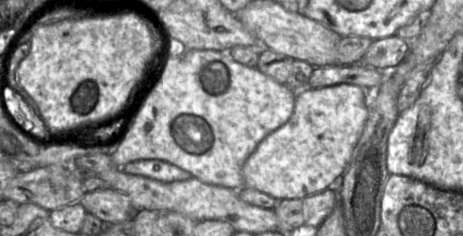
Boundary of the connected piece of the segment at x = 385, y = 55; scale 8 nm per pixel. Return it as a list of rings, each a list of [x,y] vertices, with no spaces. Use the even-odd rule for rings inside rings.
[[[398,35],[375,39],[362,62],[378,70],[393,70],[405,59],[409,49],[410,42]]]

